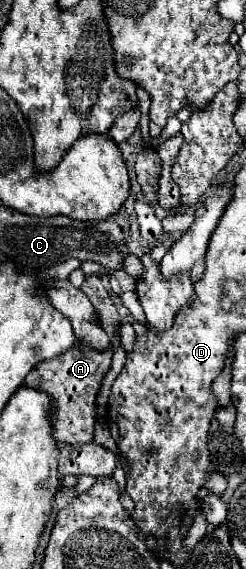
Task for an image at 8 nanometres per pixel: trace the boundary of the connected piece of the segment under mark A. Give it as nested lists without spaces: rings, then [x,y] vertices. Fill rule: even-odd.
[[[83,342],[75,344],[67,352],[39,362],[25,378],[23,386],[35,388],[41,392],[47,392],[53,396],[55,408],[51,412],[51,424],[53,424],[53,436],[57,442],[65,444],[79,444],[79,442],[91,442],[93,440],[93,424],[95,424],[95,396],[99,392],[101,380],[107,374],[111,366],[113,356],[113,344],[107,346],[109,350],[95,350]]]

